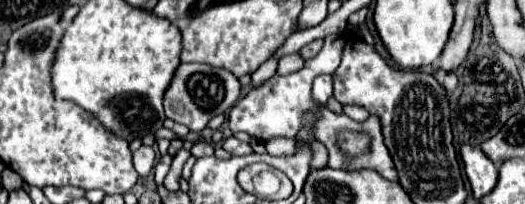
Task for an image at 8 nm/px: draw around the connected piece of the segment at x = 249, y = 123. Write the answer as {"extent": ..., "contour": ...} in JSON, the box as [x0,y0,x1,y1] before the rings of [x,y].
{"extent":[229,36,343,142],"contour":[[[327,36],[325,44],[321,48],[321,52],[311,58],[305,60],[305,66],[299,72],[287,74],[287,76],[271,76],[265,84],[261,84],[259,88],[253,88],[245,98],[241,98],[229,112],[229,128],[231,132],[247,132],[249,136],[265,142],[271,136],[287,136],[287,138],[295,138],[295,134],[299,132],[301,126],[301,116],[305,110],[309,110],[311,104],[311,86],[313,86],[313,78],[317,74],[333,74],[339,66],[341,60],[341,50],[343,50],[343,40],[339,36]]]}

